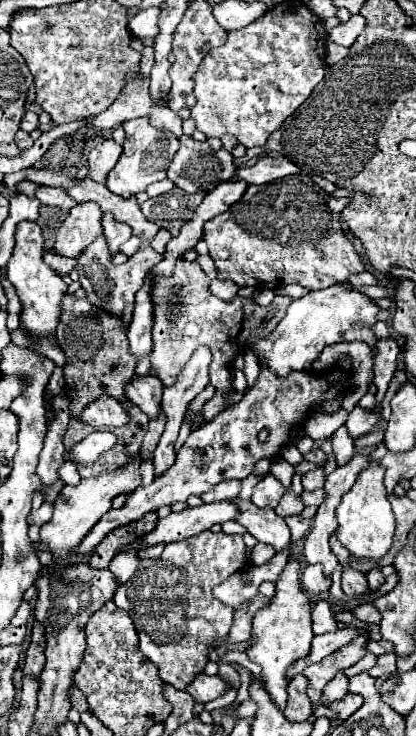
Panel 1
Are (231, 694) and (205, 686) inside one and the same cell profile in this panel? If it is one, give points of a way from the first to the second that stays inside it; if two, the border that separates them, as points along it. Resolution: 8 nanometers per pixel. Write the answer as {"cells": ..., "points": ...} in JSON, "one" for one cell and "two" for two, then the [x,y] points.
{"cells":"two","points":[[205,704],[224,695],[229,689]]}

